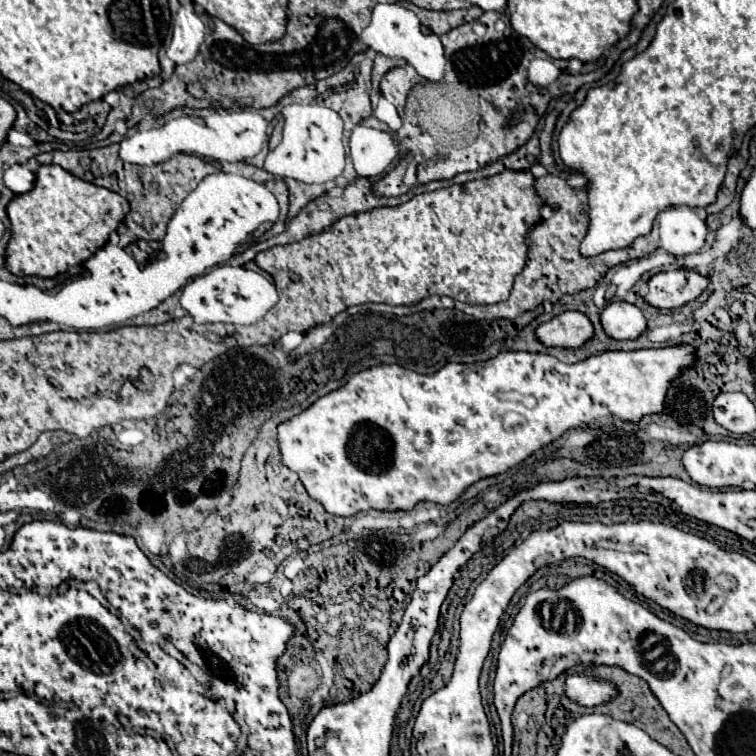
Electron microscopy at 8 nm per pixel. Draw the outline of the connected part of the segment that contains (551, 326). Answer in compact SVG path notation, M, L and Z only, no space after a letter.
M562 312L540 324L536 336L546 346L580 348L584 342L594 338L594 324L582 312Z

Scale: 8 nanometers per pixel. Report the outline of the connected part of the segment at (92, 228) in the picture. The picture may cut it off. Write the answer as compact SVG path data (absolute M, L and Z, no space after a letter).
M40 166L34 188L8 204L12 238L6 248L6 268L14 276L52 278L62 274L100 250L126 212L130 212L130 204L126 204L124 196L84 182L62 166Z

